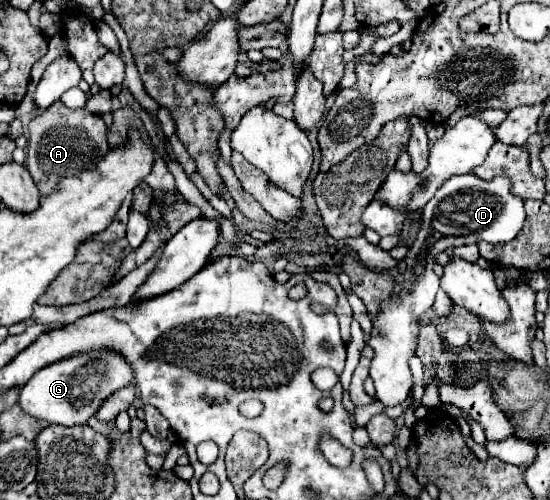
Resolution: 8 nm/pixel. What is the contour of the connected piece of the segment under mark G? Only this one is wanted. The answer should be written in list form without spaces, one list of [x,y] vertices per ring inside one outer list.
[[[89,350],[37,370],[21,388],[19,404],[23,410],[27,410],[27,414],[47,420],[49,424],[87,424],[87,420],[101,408],[103,400],[107,400],[113,392],[133,384],[133,376],[135,372],[131,364],[119,352]]]

